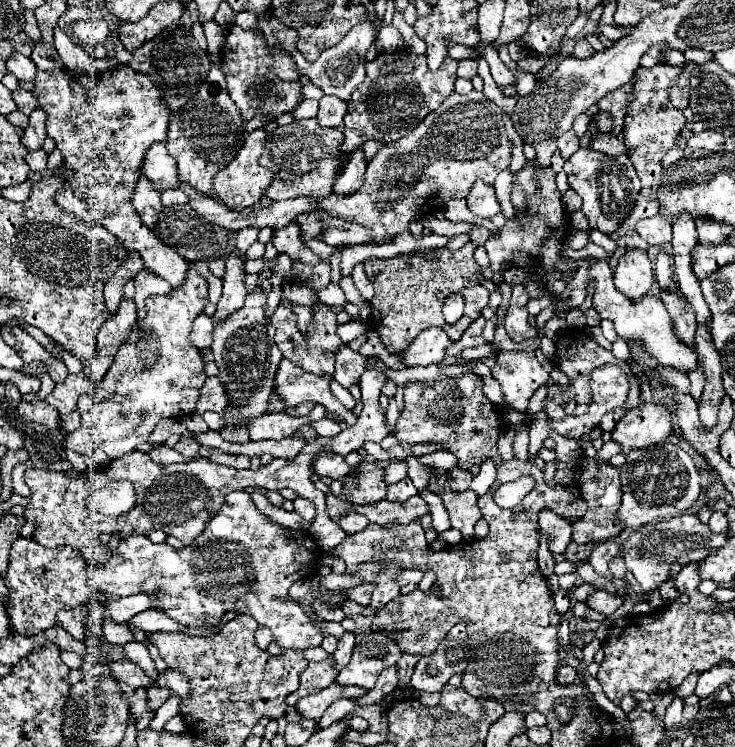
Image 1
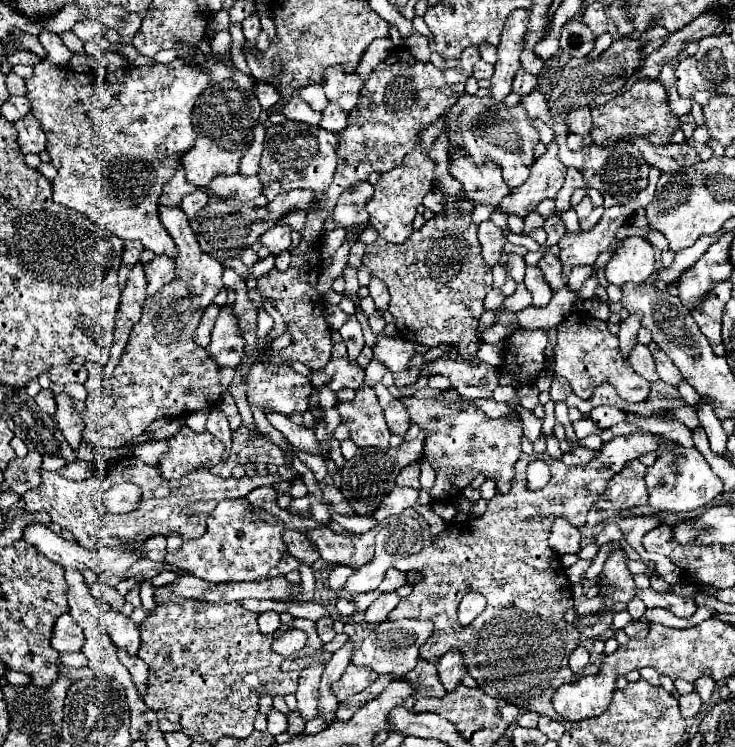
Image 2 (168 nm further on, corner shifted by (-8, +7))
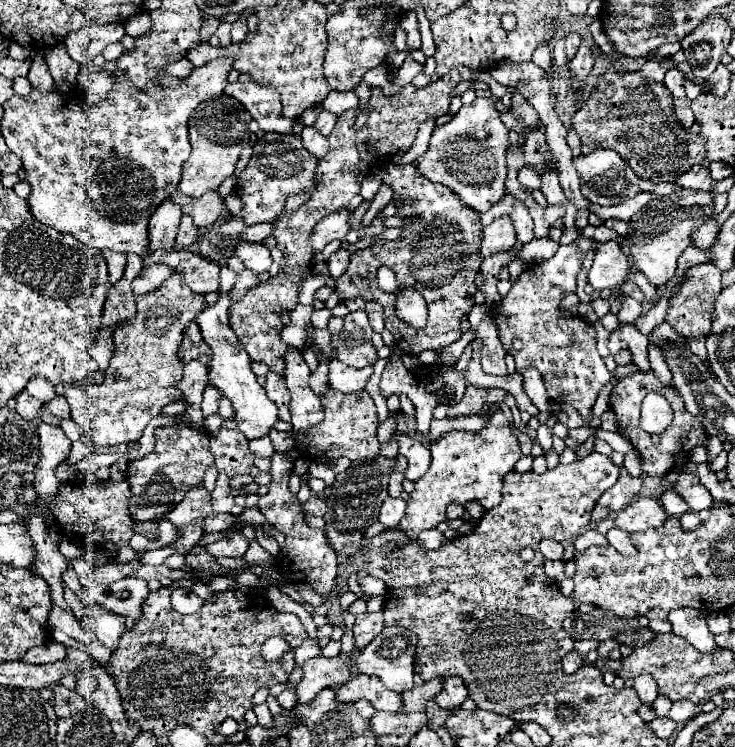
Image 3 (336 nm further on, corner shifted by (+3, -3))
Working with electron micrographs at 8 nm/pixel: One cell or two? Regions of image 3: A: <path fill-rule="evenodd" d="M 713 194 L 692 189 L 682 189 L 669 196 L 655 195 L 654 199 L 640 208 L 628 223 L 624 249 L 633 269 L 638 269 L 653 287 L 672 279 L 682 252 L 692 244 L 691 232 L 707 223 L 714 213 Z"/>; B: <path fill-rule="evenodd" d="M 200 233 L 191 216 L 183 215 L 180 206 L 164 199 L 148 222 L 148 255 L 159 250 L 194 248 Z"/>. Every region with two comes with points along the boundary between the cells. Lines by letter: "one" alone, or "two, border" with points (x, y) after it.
A: one
B: two, border (183, 215), (179, 219), (179, 224), (176, 228), (175, 247)

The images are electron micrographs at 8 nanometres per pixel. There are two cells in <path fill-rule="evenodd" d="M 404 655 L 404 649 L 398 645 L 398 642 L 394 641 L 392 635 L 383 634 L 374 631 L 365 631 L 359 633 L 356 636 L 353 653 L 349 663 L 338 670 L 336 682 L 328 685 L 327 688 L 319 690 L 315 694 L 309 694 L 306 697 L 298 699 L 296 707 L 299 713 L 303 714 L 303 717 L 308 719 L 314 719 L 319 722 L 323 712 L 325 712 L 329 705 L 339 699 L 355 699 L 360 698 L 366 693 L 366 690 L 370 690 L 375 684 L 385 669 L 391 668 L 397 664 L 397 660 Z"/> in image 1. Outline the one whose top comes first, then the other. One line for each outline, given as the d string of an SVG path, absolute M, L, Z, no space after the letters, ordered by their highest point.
M365 631L356 636L349 663L338 670L336 683L344 686L362 687L370 690L385 669L397 664L404 649L392 635Z
M334 682L315 694L309 694L306 697L298 699L296 707L299 713L303 714L303 717L319 722L319 719L323 716L323 712L325 712L334 701L342 698L360 698L365 693L366 690L363 690L362 687L344 686Z

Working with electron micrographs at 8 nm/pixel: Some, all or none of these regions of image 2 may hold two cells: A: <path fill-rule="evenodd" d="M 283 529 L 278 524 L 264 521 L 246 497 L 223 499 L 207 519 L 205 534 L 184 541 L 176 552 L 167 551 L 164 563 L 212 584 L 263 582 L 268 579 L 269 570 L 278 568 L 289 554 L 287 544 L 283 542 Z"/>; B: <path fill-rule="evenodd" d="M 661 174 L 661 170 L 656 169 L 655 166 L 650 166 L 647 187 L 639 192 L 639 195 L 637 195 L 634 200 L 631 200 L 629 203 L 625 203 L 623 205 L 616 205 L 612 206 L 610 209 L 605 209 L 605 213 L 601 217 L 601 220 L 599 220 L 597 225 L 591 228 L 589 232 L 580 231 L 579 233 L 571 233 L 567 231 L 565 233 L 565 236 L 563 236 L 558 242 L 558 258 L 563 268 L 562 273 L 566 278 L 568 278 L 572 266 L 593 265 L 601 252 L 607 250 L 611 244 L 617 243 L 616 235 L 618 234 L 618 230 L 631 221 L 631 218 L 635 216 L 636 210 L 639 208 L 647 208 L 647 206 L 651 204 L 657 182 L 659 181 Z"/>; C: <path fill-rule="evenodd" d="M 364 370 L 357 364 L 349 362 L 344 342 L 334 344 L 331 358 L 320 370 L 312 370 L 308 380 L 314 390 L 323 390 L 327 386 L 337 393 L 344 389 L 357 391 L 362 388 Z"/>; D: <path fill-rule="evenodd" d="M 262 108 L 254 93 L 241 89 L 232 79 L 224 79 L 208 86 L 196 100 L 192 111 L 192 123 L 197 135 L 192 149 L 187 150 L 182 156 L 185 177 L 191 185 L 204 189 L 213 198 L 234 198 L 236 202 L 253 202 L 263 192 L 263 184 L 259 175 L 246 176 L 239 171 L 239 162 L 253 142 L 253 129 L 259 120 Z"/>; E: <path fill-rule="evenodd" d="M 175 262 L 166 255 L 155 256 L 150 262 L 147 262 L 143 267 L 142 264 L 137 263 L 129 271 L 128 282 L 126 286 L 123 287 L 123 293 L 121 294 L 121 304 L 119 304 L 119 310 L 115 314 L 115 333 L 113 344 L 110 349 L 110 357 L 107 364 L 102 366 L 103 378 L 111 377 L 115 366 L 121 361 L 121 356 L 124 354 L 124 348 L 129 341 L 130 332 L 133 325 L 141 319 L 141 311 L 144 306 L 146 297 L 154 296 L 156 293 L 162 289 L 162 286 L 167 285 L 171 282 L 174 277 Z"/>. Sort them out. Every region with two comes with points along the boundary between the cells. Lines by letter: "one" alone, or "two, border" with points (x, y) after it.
A: one
B: one
C: one
D: two, border (237, 170), (235, 173), (217, 175), (208, 184), (206, 189)
E: two, border (143, 266), (145, 281), (146, 296)

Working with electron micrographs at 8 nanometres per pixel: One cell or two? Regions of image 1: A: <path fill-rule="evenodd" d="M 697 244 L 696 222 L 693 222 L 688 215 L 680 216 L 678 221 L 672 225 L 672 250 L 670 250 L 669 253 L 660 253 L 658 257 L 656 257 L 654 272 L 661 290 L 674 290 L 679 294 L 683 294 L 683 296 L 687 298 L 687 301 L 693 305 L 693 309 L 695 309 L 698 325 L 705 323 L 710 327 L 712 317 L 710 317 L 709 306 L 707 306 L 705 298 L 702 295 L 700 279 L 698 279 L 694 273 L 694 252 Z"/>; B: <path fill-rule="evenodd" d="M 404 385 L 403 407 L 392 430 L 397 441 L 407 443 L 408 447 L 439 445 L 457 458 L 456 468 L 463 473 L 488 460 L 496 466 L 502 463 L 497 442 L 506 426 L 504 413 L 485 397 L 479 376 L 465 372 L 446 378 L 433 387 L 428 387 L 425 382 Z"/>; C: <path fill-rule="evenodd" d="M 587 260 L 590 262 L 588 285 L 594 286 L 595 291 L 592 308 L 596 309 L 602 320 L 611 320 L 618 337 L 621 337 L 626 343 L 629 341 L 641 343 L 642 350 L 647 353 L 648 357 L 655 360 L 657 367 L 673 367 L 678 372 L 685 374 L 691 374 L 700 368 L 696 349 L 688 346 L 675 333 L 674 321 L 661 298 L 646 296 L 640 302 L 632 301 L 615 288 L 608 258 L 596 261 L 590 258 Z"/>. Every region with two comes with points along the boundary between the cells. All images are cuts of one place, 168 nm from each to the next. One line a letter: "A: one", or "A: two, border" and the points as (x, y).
A: two, border (669, 253), (673, 279), (676, 282), (677, 288), (682, 293)
B: one
C: one

